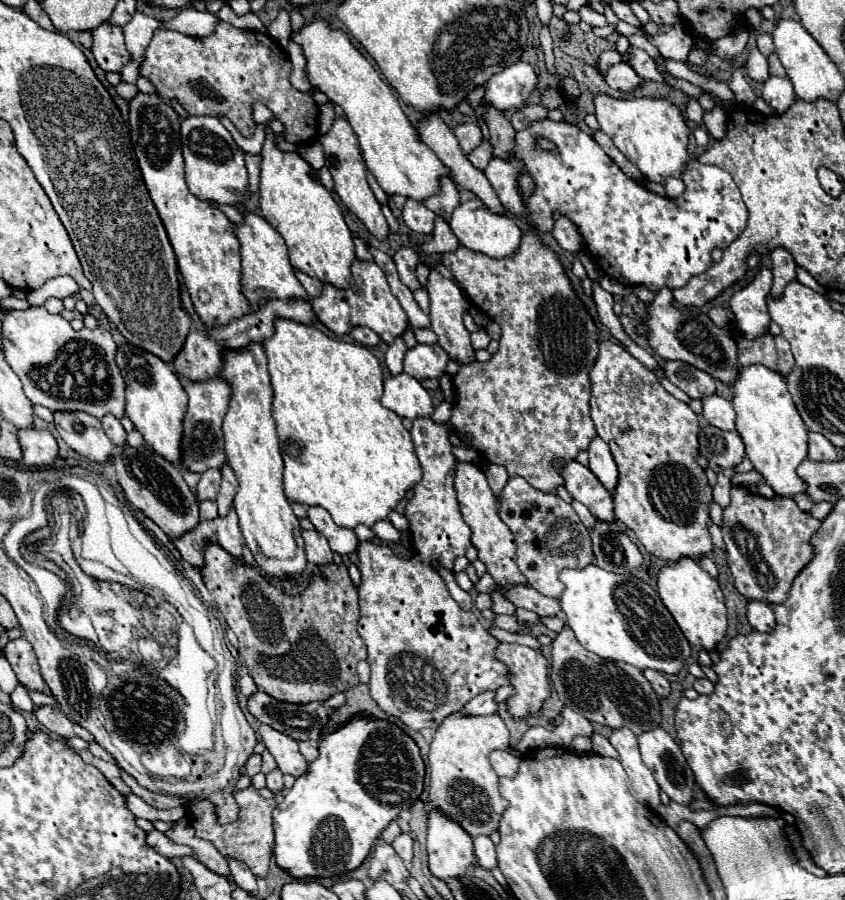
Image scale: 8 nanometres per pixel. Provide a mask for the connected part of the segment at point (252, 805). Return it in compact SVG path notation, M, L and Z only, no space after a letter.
M248 787L248 789L242 789L242 791L234 791L234 799L240 807L240 813L238 813L238 819L234 823L228 823L228 825L220 825L216 821L216 815L214 815L214 803L210 803L208 799L194 799L188 807L188 817L190 817L190 823L196 831L196 835L200 839L208 839L212 841L212 845L222 853L222 855L228 855L228 857L234 857L234 859L240 859L244 861L250 871L254 875L260 875L260 877L266 877L268 873L268 863L270 863L270 855L272 855L272 845L274 845L274 823L272 823L272 811L276 807L276 801L274 799L262 799L258 791L254 791L254 787Z

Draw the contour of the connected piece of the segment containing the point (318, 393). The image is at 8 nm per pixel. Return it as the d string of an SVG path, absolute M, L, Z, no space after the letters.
M276 319L274 321L274 335L270 339L266 339L266 343L262 343L262 347L264 347L266 357L268 357L270 383L272 383L272 391L274 391L272 417L274 417L276 427L278 427L280 451L284 457L284 493L286 493L288 501L296 501L302 505L320 505L332 515L336 525L346 527L346 529L354 529L360 523L372 527L378 519L388 519L388 511L394 509L396 503L406 495L406 491L422 479L422 471L420 471L420 461L414 453L410 433L404 429L402 419L394 411L380 405L384 377L382 377L382 369L380 369L378 359L366 347L362 347L358 343L346 343L346 341L332 339L312 325L304 325L304 323L290 321L290 319Z

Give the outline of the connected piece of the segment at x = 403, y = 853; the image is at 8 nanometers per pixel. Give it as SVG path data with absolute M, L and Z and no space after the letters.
M408 833L398 835L398 837L394 839L392 847L394 847L394 851L404 859L404 863L410 863L410 861L412 861L412 847L414 847L412 835L408 835Z

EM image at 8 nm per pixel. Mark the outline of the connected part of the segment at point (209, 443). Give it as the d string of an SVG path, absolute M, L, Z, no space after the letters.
M220 377L192 383L184 381L184 389L188 393L188 405L184 415L184 435L180 443L180 465L192 473L204 473L208 469L220 469L226 461L224 457L224 437L222 437L222 419L228 411L230 401L230 385Z

